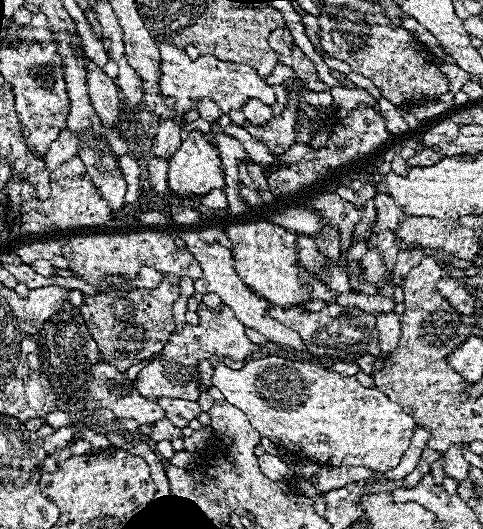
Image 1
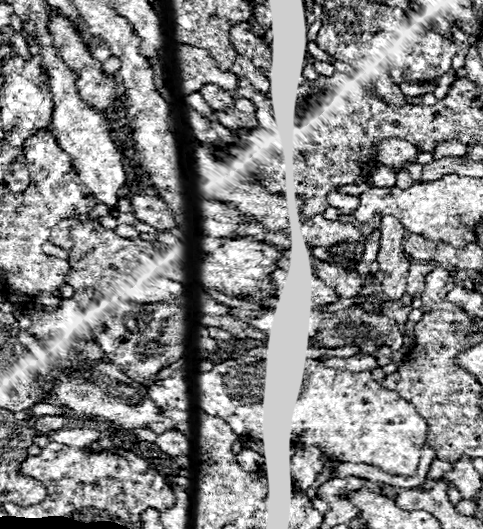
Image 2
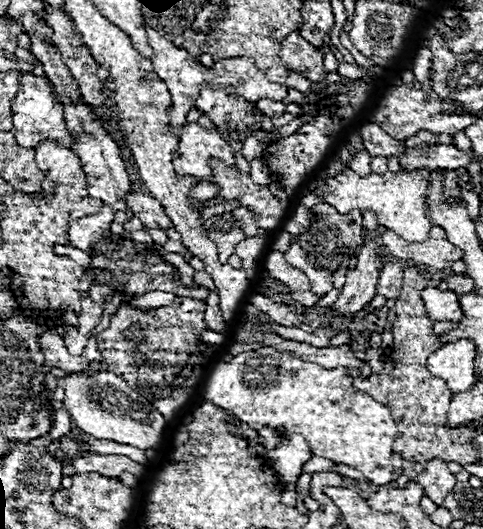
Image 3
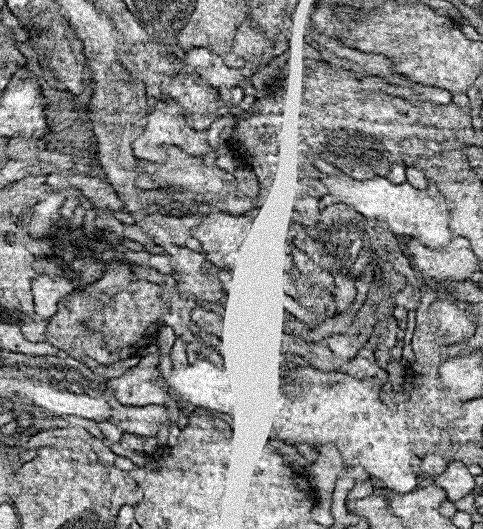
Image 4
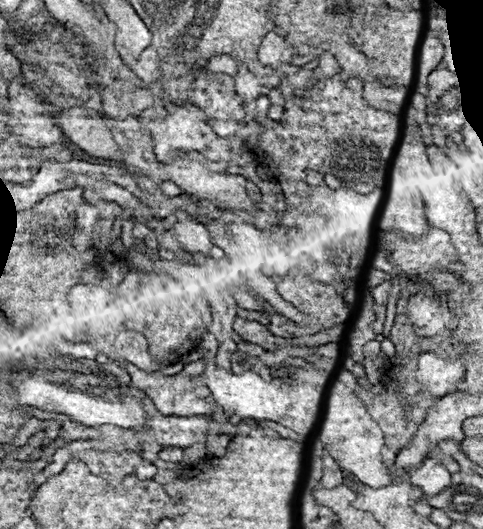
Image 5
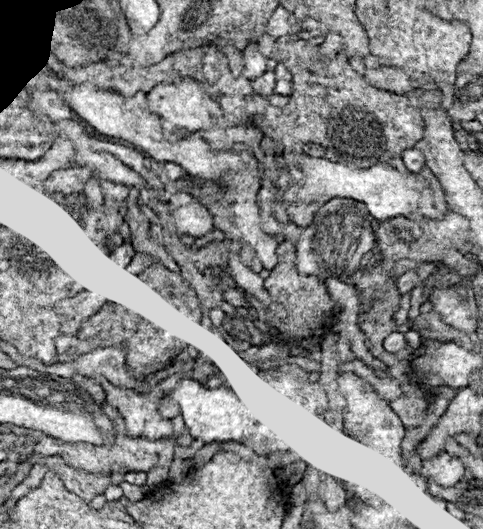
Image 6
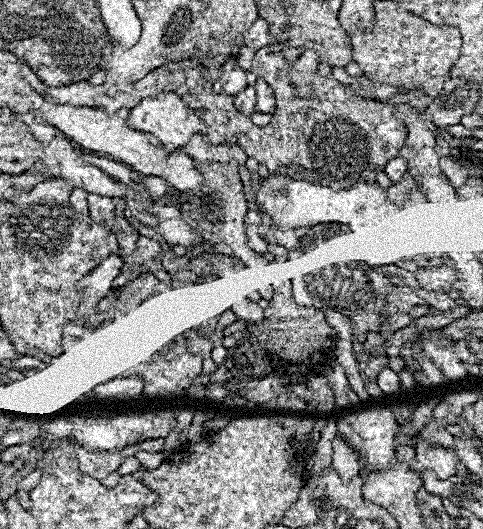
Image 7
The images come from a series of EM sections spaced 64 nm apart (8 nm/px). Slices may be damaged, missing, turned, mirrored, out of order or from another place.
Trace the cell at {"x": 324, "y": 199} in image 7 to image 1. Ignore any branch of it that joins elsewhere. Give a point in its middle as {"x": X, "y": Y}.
{"x": 458, "y": 187}

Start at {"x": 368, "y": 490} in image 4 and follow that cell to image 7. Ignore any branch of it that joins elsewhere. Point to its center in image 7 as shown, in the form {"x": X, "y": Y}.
{"x": 345, "y": 461}

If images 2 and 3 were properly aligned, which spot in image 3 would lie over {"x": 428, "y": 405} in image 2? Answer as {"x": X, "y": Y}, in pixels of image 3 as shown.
{"x": 404, "y": 407}

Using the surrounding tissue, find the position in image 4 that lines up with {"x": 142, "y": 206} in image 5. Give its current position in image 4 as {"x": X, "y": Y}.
{"x": 108, "y": 197}

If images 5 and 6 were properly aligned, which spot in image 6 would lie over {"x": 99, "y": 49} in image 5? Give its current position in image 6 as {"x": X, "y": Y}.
{"x": 111, "y": 23}

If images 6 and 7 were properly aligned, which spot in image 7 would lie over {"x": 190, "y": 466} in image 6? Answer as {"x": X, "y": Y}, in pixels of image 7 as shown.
{"x": 209, "y": 428}

